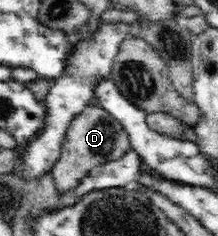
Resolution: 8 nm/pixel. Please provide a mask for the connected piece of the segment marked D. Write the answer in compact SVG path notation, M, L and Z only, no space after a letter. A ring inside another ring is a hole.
M98 105L86 106L72 120L65 135L60 159L50 173L58 195L71 192L81 184L81 179L85 178L94 166L120 159L128 153L128 149L131 149L131 141L120 122Z

